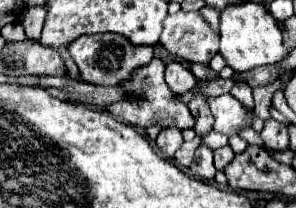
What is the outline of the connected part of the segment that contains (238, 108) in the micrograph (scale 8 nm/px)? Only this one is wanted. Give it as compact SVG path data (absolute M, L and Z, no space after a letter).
M230 93L220 97L208 97L208 107L216 119L214 131L224 135L236 135L242 127L250 127L254 113L244 109Z

